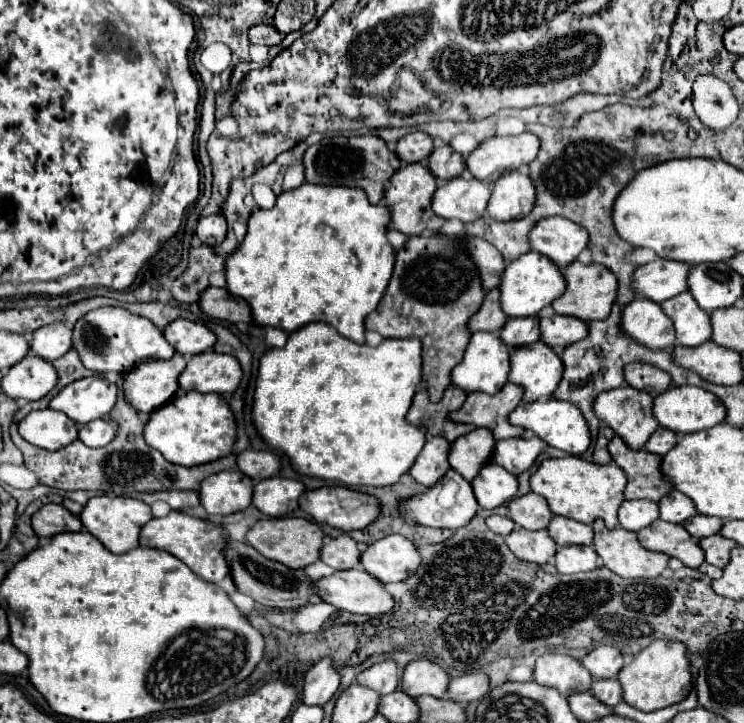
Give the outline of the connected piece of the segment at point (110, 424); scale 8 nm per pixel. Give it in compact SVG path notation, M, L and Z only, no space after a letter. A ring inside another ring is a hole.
M96 419L78 425L78 439L88 447L104 447L116 435L116 423L110 419Z

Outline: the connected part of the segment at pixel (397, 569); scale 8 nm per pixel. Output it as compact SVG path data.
M388 535L360 555L360 565L382 583L404 581L420 565L420 555L412 541L402 535Z

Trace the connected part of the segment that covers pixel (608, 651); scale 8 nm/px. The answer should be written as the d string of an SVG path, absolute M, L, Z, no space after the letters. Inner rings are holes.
M600 645L594 651L590 651L582 659L582 663L594 679L608 679L620 673L620 669L624 667L624 655L612 645Z

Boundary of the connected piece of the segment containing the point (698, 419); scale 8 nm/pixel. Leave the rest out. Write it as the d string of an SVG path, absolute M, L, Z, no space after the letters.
M670 387L654 399L654 417L660 427L670 429L674 433L694 433L708 427L714 427L726 419L724 403L710 391L700 387Z

